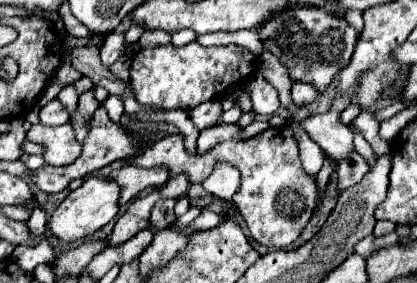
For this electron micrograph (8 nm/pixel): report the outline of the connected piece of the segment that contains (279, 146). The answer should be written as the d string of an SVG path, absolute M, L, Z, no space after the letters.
M278 126L278 128L268 128L262 134L248 138L248 140L228 140L222 144L216 144L214 148L206 150L204 154L196 152L194 156L188 154L184 146L184 136L174 134L168 136L160 142L156 142L152 148L148 148L144 154L126 158L122 160L122 166L134 164L140 168L152 168L158 164L168 166L170 174L176 176L180 172L186 172L194 184L202 184L216 168L216 164L228 162L240 170L242 184L240 190L234 194L234 204L242 218L246 220L252 238L258 244L264 244L268 248L286 248L292 244L304 226L308 224L312 216L312 208L316 202L316 180L304 174L300 156L298 156L298 146L292 138L292 130L288 126Z

